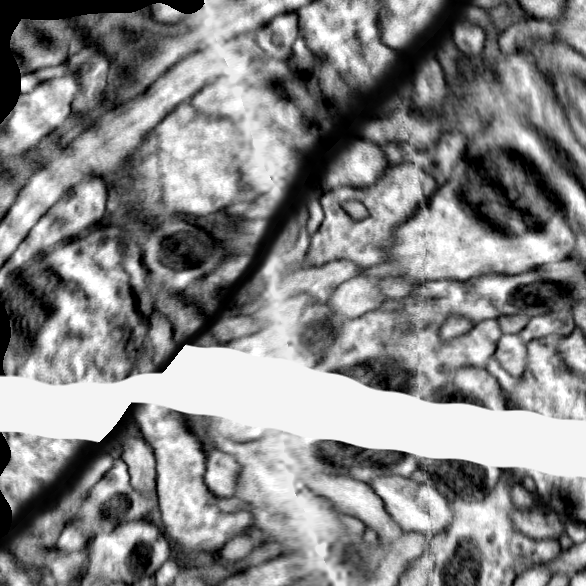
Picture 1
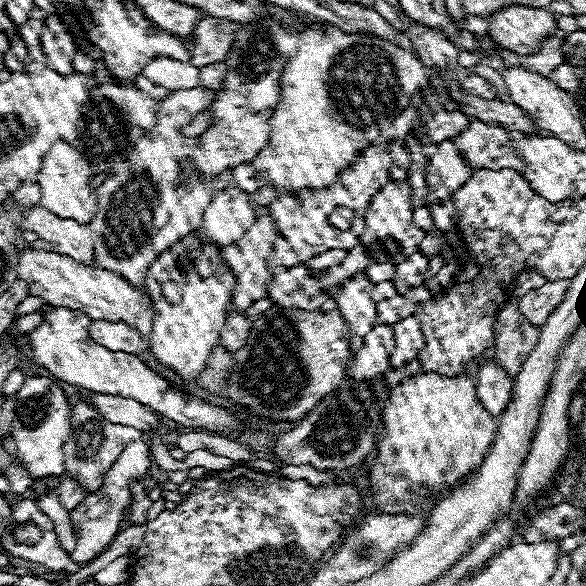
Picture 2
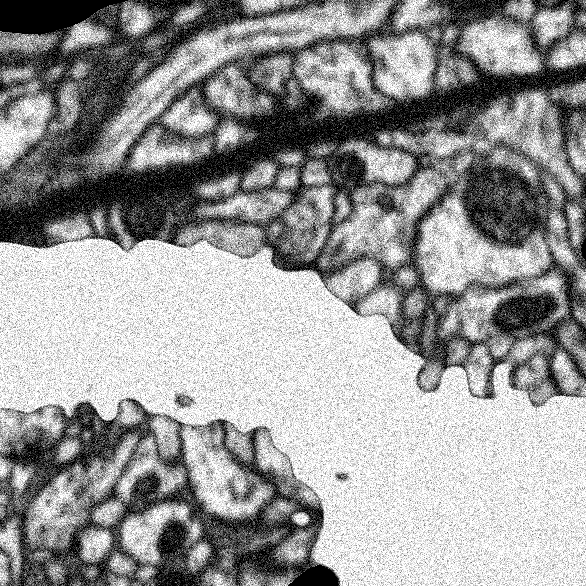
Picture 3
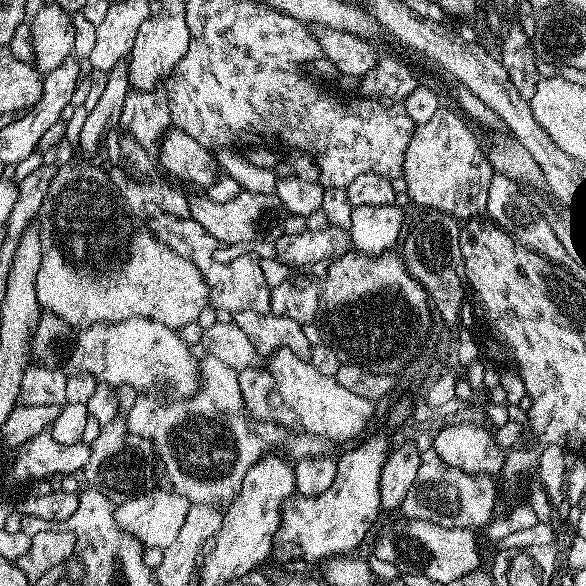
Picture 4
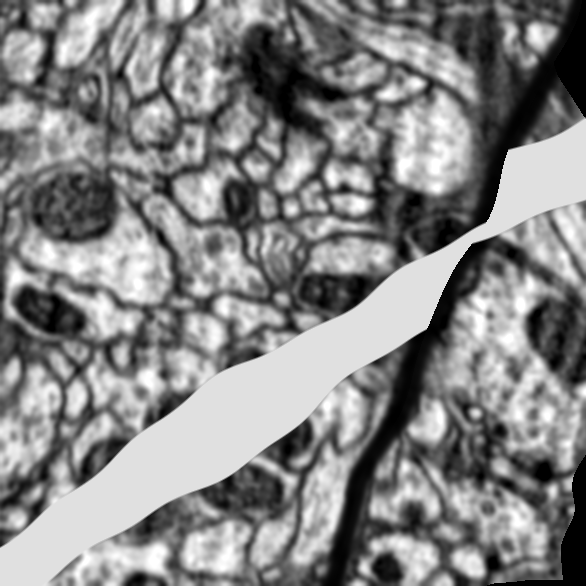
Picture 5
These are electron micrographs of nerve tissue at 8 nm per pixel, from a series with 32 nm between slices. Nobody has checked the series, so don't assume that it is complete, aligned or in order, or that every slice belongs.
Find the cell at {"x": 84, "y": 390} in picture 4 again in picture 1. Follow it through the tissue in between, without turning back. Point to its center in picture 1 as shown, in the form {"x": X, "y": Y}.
{"x": 514, "y": 323}

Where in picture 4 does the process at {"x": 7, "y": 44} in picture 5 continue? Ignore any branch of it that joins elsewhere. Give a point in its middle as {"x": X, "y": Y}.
{"x": 54, "y": 36}

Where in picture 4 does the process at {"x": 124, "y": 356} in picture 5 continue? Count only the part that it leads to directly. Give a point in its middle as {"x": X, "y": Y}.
{"x": 120, "y": 468}

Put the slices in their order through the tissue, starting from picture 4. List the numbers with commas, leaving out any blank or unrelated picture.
4, 2, 1, 3, 5

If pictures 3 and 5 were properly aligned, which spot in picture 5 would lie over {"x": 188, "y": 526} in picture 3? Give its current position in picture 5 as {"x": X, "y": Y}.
{"x": 371, "y": 562}

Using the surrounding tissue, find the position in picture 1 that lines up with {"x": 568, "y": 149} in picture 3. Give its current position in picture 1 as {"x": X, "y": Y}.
{"x": 574, "y": 124}

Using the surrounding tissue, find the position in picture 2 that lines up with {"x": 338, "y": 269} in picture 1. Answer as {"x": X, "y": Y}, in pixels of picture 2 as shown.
{"x": 266, "y": 233}

